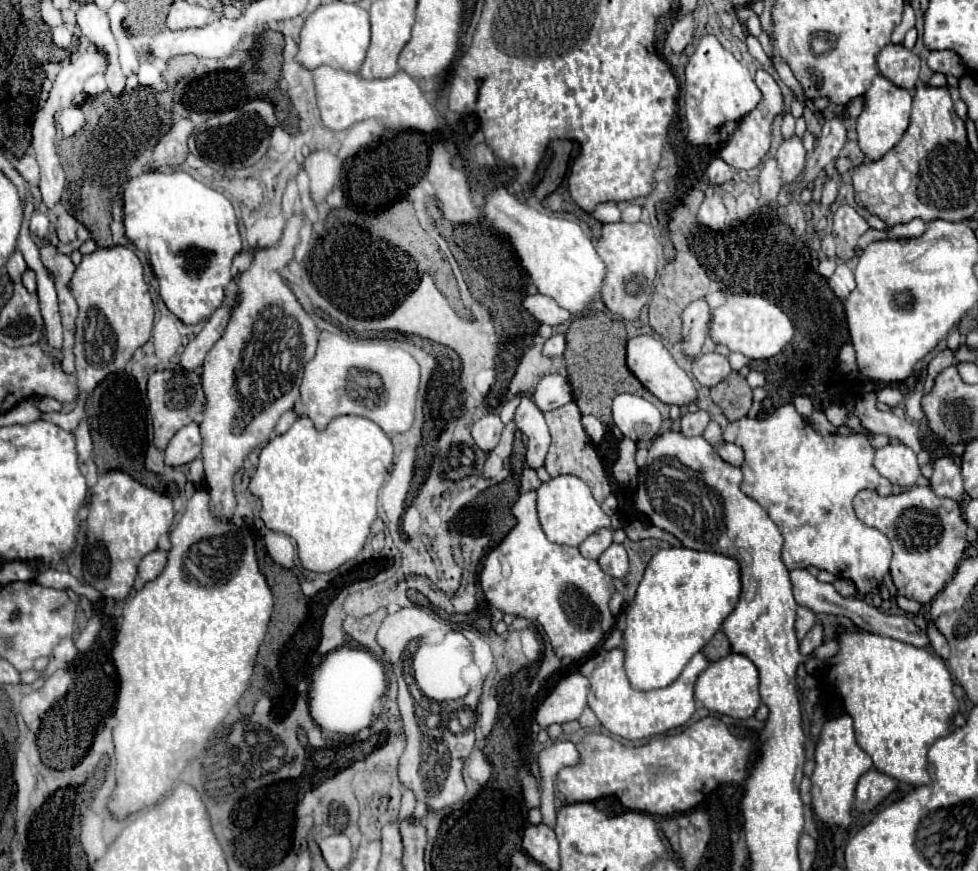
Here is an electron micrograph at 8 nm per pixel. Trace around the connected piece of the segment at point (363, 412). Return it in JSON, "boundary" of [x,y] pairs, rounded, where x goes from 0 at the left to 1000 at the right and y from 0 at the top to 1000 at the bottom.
{"boundary":[[[333,379],[327,381],[325,400],[321,411],[315,416],[311,425],[311,434],[307,441],[307,459],[301,466],[303,478],[313,478],[321,485],[323,494],[331,494],[335,485],[350,475],[364,475],[378,480],[384,485],[397,501],[415,496],[423,485],[423,464],[425,464],[425,450],[427,450],[427,436],[429,436],[429,420],[427,416],[411,402],[405,390],[366,390],[356,388],[354,383],[337,383]]]}

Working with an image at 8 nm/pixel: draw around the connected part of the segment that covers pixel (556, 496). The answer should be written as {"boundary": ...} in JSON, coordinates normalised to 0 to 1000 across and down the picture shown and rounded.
{"boundary":[[[571,546],[550,560],[550,592],[558,618],[579,627],[593,627],[605,611],[624,604],[624,595],[616,588],[603,560],[589,546]]]}

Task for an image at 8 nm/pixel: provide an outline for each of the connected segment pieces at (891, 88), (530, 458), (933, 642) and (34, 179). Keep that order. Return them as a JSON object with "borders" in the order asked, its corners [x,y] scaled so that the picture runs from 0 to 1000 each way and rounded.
{"borders":[[[[902,85],[894,90],[892,101],[883,108],[883,122],[875,138],[877,163],[888,184],[898,184],[900,179],[904,179],[908,172],[912,172],[918,165],[918,161],[928,147],[930,122],[933,122],[933,108],[926,101],[918,101]]],[[[534,455],[526,485],[530,487],[534,498],[540,501],[538,535],[544,540],[550,540],[552,535],[556,535],[558,521],[560,521],[562,498],[560,498],[560,489],[558,489],[554,473],[550,471],[550,466],[546,466],[546,462],[540,455]]],[[[953,714],[949,716],[949,730],[951,730],[951,742],[953,742],[953,746],[955,746],[961,755],[967,758],[971,751],[971,743],[966,731],[955,721]]],[[[25,177],[18,188],[16,188],[16,195],[20,197],[20,202],[31,211],[31,214],[39,214],[39,207],[41,207],[41,197],[39,197],[39,186],[33,177]]]]}

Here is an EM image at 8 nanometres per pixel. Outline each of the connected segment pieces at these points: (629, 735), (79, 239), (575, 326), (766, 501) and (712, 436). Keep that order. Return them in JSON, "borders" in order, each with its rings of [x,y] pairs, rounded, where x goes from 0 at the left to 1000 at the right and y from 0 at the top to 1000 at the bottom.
{"borders":[[[[628,744],[622,749],[618,746],[609,751],[607,755],[599,758],[593,772],[605,785],[603,797],[601,797],[601,811],[609,817],[616,834],[624,838],[626,843],[632,843],[640,850],[656,850],[656,847],[667,847],[681,838],[693,836],[708,824],[712,815],[710,783],[716,776],[716,772],[724,767],[724,762],[726,760],[722,758],[722,753],[714,749],[685,788],[675,790],[675,792],[665,792],[665,794],[650,792],[644,788],[642,776],[638,774],[638,744]]],[[[59,237],[55,243],[59,243],[57,269],[61,276],[57,285],[61,292],[72,292],[74,287],[80,287],[88,273],[92,273],[92,264],[84,255],[80,255],[74,246],[70,246],[65,239]]],[[[607,356],[601,363],[585,367],[579,381],[579,390],[581,390],[581,397],[577,404],[577,413],[581,423],[581,434],[587,441],[587,459],[593,466],[595,475],[605,475],[618,489],[622,489],[626,485],[626,475],[624,475],[626,457],[634,450],[644,450],[644,452],[663,455],[663,459],[673,466],[679,482],[683,482],[683,471],[685,471],[683,464],[675,462],[669,452],[665,452],[640,420],[642,386],[640,386],[640,377],[636,367],[624,365]]],[[[802,464],[783,480],[761,478],[753,485],[746,485],[744,491],[740,494],[740,505],[755,510],[763,521],[763,528],[759,533],[761,542],[759,563],[785,588],[789,599],[793,599],[802,618],[800,645],[804,648],[804,652],[810,654],[832,650],[836,654],[845,654],[857,664],[873,668],[877,682],[888,682],[892,675],[900,673],[910,650],[912,627],[910,620],[900,608],[890,606],[875,595],[871,574],[879,563],[885,560],[896,563],[902,569],[908,569],[912,567],[912,556],[904,546],[900,546],[900,542],[894,537],[894,514],[890,512],[883,498],[838,501],[814,473],[810,464]]],[[[728,482],[726,487],[724,487],[724,491],[720,494],[720,498],[718,498],[728,512],[736,512],[740,505],[738,505],[738,494],[736,494],[736,489]]]]}

